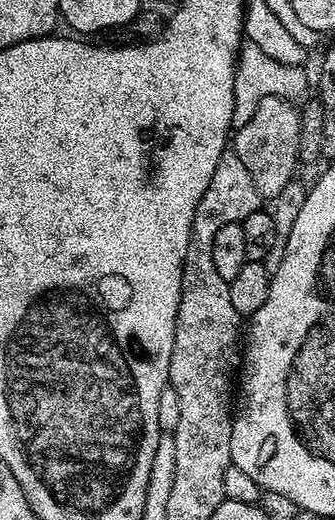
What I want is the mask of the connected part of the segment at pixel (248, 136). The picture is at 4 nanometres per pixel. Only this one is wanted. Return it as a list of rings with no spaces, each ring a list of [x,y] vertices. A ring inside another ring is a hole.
[[[266,98],[257,104],[257,112],[249,116],[249,124],[238,127],[233,134],[233,153],[253,180],[260,199],[274,200],[295,177],[299,160],[298,134],[300,111],[285,98]]]

